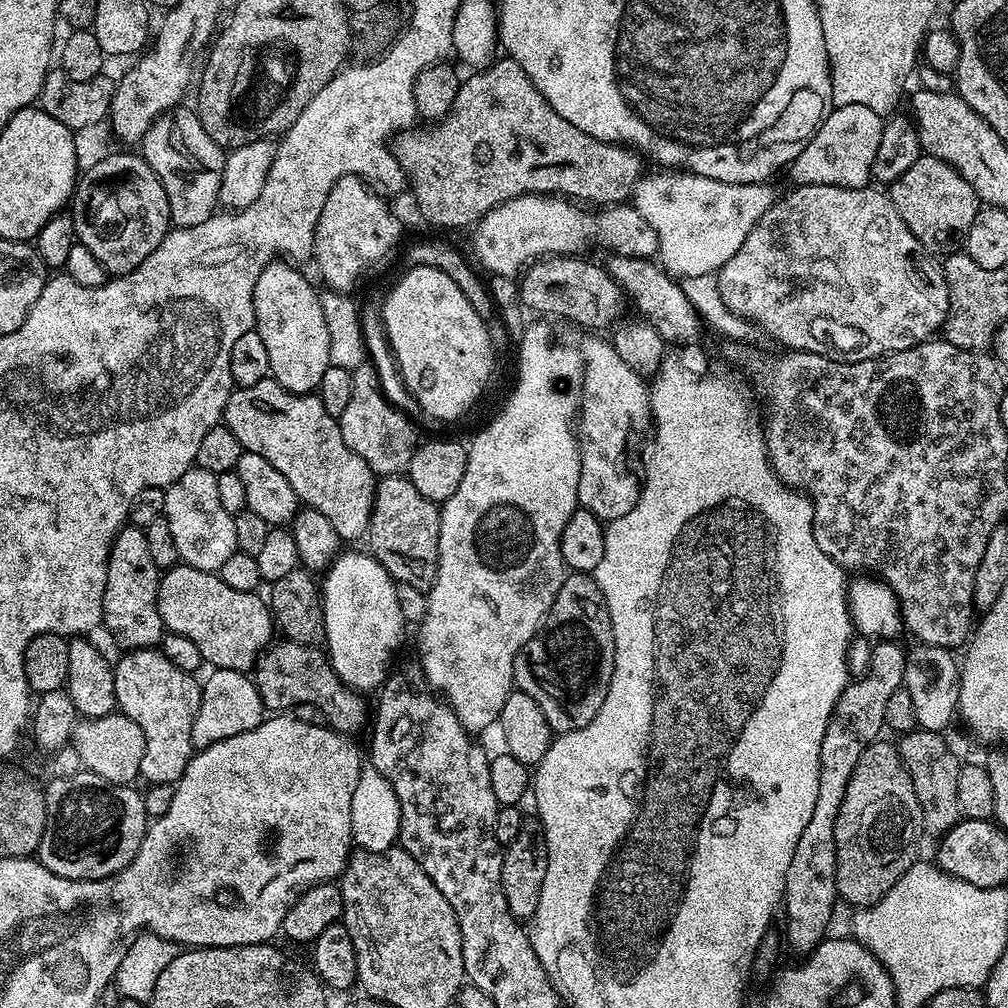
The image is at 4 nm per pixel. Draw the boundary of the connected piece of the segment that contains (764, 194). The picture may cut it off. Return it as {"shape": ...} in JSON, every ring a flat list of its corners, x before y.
{"shape":[[660,170,657,171,657,176,648,176,649,174,641,175,640,180,636,183,630,197,630,204,636,208,638,214,642,216,654,228,657,234,657,253,658,263,669,276,673,278,681,278,692,280,695,276,708,276,719,273,722,266,726,266,726,262,730,262,730,258,734,258,734,254,738,254,738,250,742,246,742,242,746,240,750,234,752,227,762,218,762,214,766,214,766,210,770,210,770,206,775,204,778,199,778,192,775,192,771,187,771,183,765,182,762,184,735,184,734,182,718,182,714,178,706,178,699,176,693,172,681,172,679,170]]}

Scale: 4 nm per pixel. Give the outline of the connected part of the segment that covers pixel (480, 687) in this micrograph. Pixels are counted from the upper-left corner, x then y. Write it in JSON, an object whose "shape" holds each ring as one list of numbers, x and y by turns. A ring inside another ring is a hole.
{"shape":[[532,324,520,336,520,353,516,356,516,385,508,396,508,401,500,408,500,413,473,438,472,444,467,445,468,461,466,474,462,474,462,482,458,482,458,490,449,500,443,501,440,508,440,537,438,538,438,566,436,567,436,581,427,589,427,604,425,616,418,623,416,632,416,648,420,651,418,666,424,672,429,689,435,690,452,708,452,712,462,722,467,732,479,734,483,728,488,728,500,719,500,711,506,698,514,691,514,662,520,648,538,631,544,623,544,615,550,610,558,590,562,586,566,575,564,559,560,553,560,539,562,530,578,507,578,478,580,477,580,445,577,433,574,431,574,421,580,407,581,386,583,384,584,361,581,349,568,344,556,344,552,332,544,324]]}

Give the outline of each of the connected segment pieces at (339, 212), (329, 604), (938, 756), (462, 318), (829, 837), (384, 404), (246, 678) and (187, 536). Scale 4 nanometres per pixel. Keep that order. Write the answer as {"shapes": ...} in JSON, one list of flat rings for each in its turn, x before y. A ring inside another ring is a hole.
{"shapes":[[[344,175,331,188,316,223,312,243,312,260,316,262,321,278,331,291,345,294,352,292,356,272,373,263,382,263,402,236,402,224,382,200,384,198,367,183,362,185,362,196,350,194,350,184,348,175]],[[341,551,323,573,322,640,328,643,326,655,337,678,347,688,368,694,371,688,379,689,388,679,393,667,392,659,404,640,406,623,398,606,397,581,376,561,375,556,364,552]],[[913,730,898,740,900,757,914,782,914,794,918,794,918,806,924,811,924,830,930,837,939,838,949,832,962,818,958,804,958,774,962,760,952,753,945,737,938,732]],[[434,266,409,267,408,273,387,289,383,306,385,334,400,376,425,417,456,420,476,404,496,364,489,325,466,302,466,294]],[[900,642,872,644,867,675,857,675,844,687,822,738,818,799,814,802,810,822,806,822,806,830,802,830,802,838,798,838,798,846,794,846,794,858,790,858,782,893,783,935,787,947,789,944,797,948,800,954,813,952,829,935,828,923,838,905,834,822,838,822,838,810,842,810,842,798,846,798,846,786,850,786,850,774,854,774,858,758,862,758,868,745,881,735,880,728,885,727,884,715,890,694,903,685,908,652,896,643]],[[365,362,351,371,352,389,346,410,338,417,342,438,377,477,403,473,418,446,413,421,388,401,380,389,379,376,371,363]],[[225,668,209,673,208,677,203,677,200,705,192,723,192,747,196,750,214,742,222,742,222,738,234,738,234,734,246,734,257,728,266,718,266,706,251,675]],[[193,466,186,470,182,478,168,485,164,493,162,519,170,526,170,534,174,534,174,546,178,546,178,554,183,563,203,572,219,573,222,562,226,562,226,558,230,558,230,554,238,549,234,538,236,518,222,507,216,477,217,473,207,472,205,468]]]}

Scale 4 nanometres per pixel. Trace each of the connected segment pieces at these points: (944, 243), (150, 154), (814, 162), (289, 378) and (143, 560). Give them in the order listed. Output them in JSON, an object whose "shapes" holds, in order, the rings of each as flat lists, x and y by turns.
{"shapes":[[[921,154,918,162,902,174,902,178,895,180,887,189,888,196,894,202,894,210,902,214,902,222,918,238,918,242,929,250,935,248,951,249,965,239,970,230,970,222,980,212,982,202,976,197,976,192,944,160,939,160,927,154]],[[177,106,166,111,146,130,142,141,144,160,154,170,156,177,162,182,162,190,168,195,168,214,171,223,177,228,198,226,198,222,206,222,206,218,215,216,220,201,220,183,224,169,225,149,219,148,210,134,202,126,199,115,191,107]],[[870,106,833,107,821,120,802,151,790,165,793,185,825,184,862,188,869,183,874,154,878,154,878,138,882,138,884,120,881,113]],[[273,262,265,266,262,274,258,274,258,282,254,286,254,314,256,315,254,330,266,346,266,358,270,358,268,371,271,379,277,380,287,392,312,394,319,389,322,374,326,374,326,370,331,365,330,330,327,329,327,320,323,318,320,305,321,293,312,289,311,282,298,269,291,266,296,267,288,262]],[[121,528,112,543,112,553,108,555,102,621,103,627,108,627,113,638,121,644,121,649,151,648,163,641,166,629,156,605,161,575,161,569,154,566,154,558,150,558,143,528]]]}

